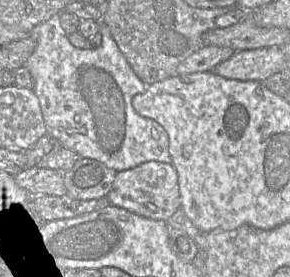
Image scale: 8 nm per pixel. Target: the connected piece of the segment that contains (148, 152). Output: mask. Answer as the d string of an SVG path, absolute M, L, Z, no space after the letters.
M58 17L50 18L49 20L37 25L31 31L30 37L32 37L32 39L35 41L35 50L26 61L25 67L29 70L34 80L33 92L39 101L43 121L46 128L46 136L55 139L64 148L74 151L80 156L80 158L97 160L106 165L108 168L115 170L116 172L128 170L149 161L158 161L170 164L172 162L172 158L168 150L169 138L167 132L153 119L143 117L136 113L132 106L133 97L139 93L143 93L149 85L146 85L135 75L127 60L120 52L116 42L110 33L108 26L103 23L103 17L102 22L99 23L99 28L99 34L102 38L101 45L98 48L90 49L80 49L72 46L68 40L68 35L63 32L59 25Z

